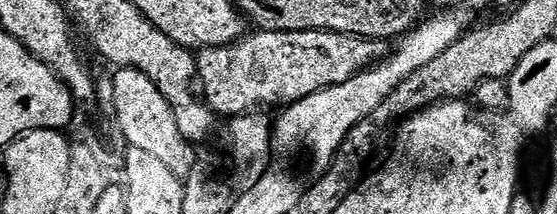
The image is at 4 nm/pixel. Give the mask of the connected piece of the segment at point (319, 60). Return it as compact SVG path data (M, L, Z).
M263 32L243 35L232 44L219 48L204 48L196 56L196 80L202 84L201 95L211 112L219 117L233 118L255 111L257 104L295 104L297 100L316 94L321 88L338 86L365 68L372 68L379 60L386 59L388 44L385 40L369 40L363 36L340 34L339 32Z

